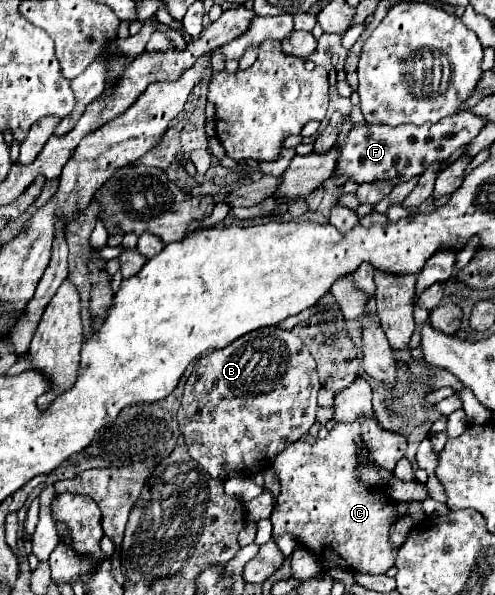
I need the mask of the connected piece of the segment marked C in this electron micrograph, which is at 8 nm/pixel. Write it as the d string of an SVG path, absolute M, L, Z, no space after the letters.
M359 417L359 421L353 421L353 423L339 423L321 441L315 437L315 429L313 429L313 431L309 431L309 435L315 439L313 443L307 441L305 437L301 437L273 461L273 471L279 481L281 493L277 497L273 513L269 517L273 523L271 539L277 541L283 535L291 535L301 547L305 547L309 553L313 553L319 559L321 569L325 569L325 565L327 565L329 569L339 567L353 575L357 575L357 573L379 575L379 573L387 573L387 569L395 565L399 547L395 547L389 541L389 531L397 523L397 503L385 495L379 495L377 485L371 485L371 483L365 483L359 479L357 447L361 443L359 429L361 429L363 421L365 421L365 417Z

